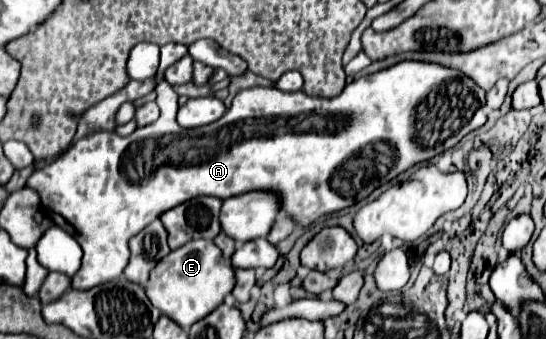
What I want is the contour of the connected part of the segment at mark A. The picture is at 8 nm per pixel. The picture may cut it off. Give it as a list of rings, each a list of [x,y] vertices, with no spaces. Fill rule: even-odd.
[[[405,60],[375,74],[361,76],[333,98],[309,96],[303,90],[279,92],[275,86],[247,88],[233,98],[231,108],[217,122],[193,130],[181,128],[175,120],[179,96],[171,84],[161,82],[155,92],[161,114],[153,124],[141,126],[129,136],[117,136],[115,132],[85,136],[55,162],[33,172],[27,180],[27,184],[39,192],[43,208],[63,216],[67,224],[75,228],[77,242],[83,244],[83,264],[73,276],[73,288],[77,290],[89,290],[119,278],[129,262],[129,238],[165,210],[195,196],[211,194],[225,200],[249,190],[273,190],[281,196],[281,208],[301,226],[309,226],[323,214],[365,200],[381,184],[453,148],[463,136],[487,122],[485,90],[459,70],[415,60]],[[149,140],[159,140],[155,150],[149,148]],[[159,154],[163,154],[165,160],[161,166]]]

